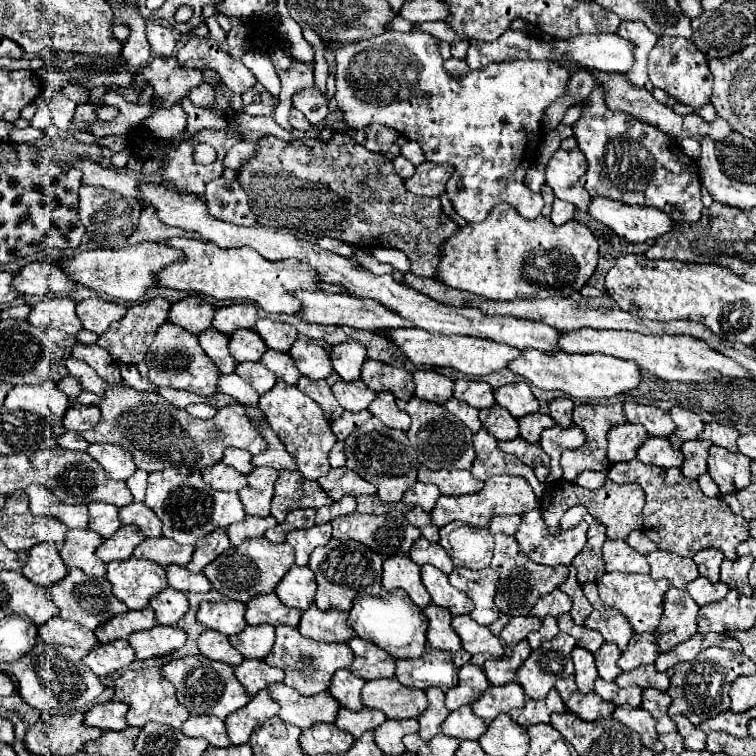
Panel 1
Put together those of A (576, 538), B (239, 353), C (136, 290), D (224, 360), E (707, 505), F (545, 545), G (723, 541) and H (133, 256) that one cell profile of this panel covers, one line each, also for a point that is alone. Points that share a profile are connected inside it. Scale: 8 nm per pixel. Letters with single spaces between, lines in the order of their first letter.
A F
B
C H
D
E G

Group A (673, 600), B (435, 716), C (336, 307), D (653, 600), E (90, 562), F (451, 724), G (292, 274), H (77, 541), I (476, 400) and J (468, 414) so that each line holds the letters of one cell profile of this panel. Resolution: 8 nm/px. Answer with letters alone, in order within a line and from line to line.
A
B
C
D
E H
F
G
I
J

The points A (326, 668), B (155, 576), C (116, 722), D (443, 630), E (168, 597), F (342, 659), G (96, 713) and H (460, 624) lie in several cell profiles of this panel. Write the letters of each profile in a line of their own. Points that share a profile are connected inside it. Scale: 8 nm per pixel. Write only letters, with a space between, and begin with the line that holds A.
A F
B
C G
D
E
H

